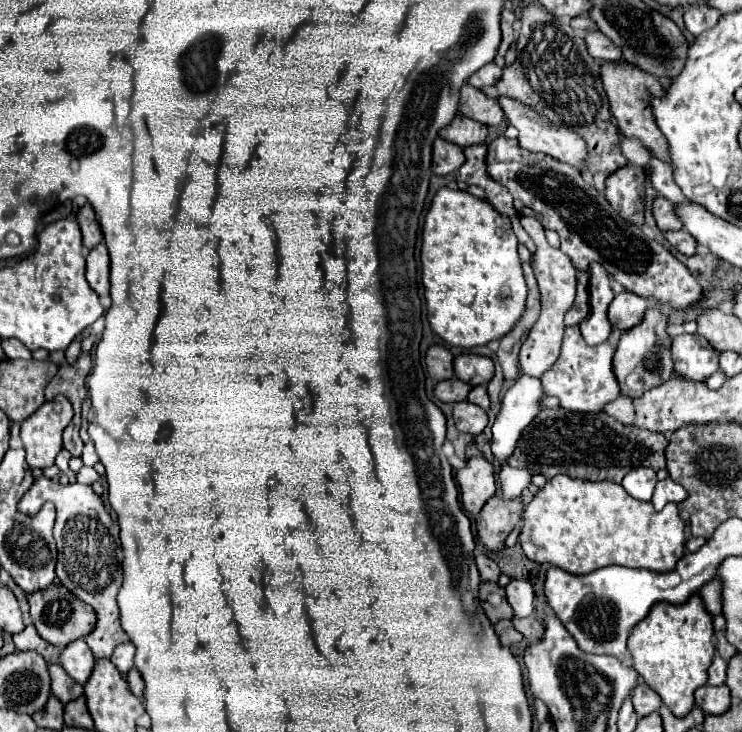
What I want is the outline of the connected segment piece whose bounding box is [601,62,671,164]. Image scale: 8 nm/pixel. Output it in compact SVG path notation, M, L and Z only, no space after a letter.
M603 62L601 78L603 78L603 86L607 90L607 98L609 98L609 104L611 104L611 114L615 116L619 130L625 136L637 138L647 150L651 150L655 154L655 158L671 164L667 138L661 134L661 130L655 122L653 110L651 110L651 100L665 96L665 88L661 86L661 82L653 74L643 72L637 66L629 66L627 62L619 62L619 66L615 66L613 62L611 64Z

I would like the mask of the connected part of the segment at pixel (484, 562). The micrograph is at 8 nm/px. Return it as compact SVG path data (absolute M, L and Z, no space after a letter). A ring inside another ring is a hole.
M479 554L479 556L477 556L477 568L479 568L479 572L481 572L481 580L497 582L499 576L501 576L499 566L497 566L491 558L487 558L485 554Z

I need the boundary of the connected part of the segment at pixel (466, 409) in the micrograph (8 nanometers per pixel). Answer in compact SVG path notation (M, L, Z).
M471 402L453 404L453 418L455 418L457 430L469 432L473 436L481 434L487 426L487 412Z

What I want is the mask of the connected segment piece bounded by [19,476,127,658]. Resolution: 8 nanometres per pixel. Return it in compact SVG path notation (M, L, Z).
M45 476L35 478L31 488L19 500L19 510L35 514L47 500L55 502L57 508L57 524L53 530L59 550L57 578L67 590L93 606L97 614L97 626L85 638L85 642L89 644L95 658L109 658L117 644L127 642L127 632L119 624L119 608L115 602L115 596L123 582L123 552L119 542L119 526L117 522L113 522L103 506L101 496L97 496L91 486L83 486L79 482L61 486L57 480L49 480Z

